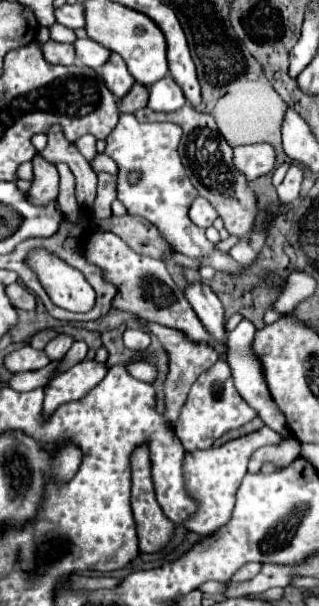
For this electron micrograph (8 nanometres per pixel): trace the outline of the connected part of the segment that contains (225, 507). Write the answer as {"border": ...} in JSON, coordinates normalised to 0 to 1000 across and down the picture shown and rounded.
{"border":[[[824,703],[787,716],[768,716],[755,723],[718,726],[693,736],[661,736],[649,743],[611,743],[611,746],[586,746],[580,749],[580,766],[574,766],[574,779],[580,779],[580,795],[586,795],[586,809],[599,812],[599,818],[624,828],[624,842],[618,848],[586,858],[574,868],[611,881],[668,881],[674,875],[687,875],[699,865],[712,865],[724,858],[724,845],[737,835],[737,815],[743,805],[755,802],[762,785],[774,782],[774,762],[787,756],[787,749],[837,733],[881,733],[893,726],[887,716],[850,710],[843,703]]]}

